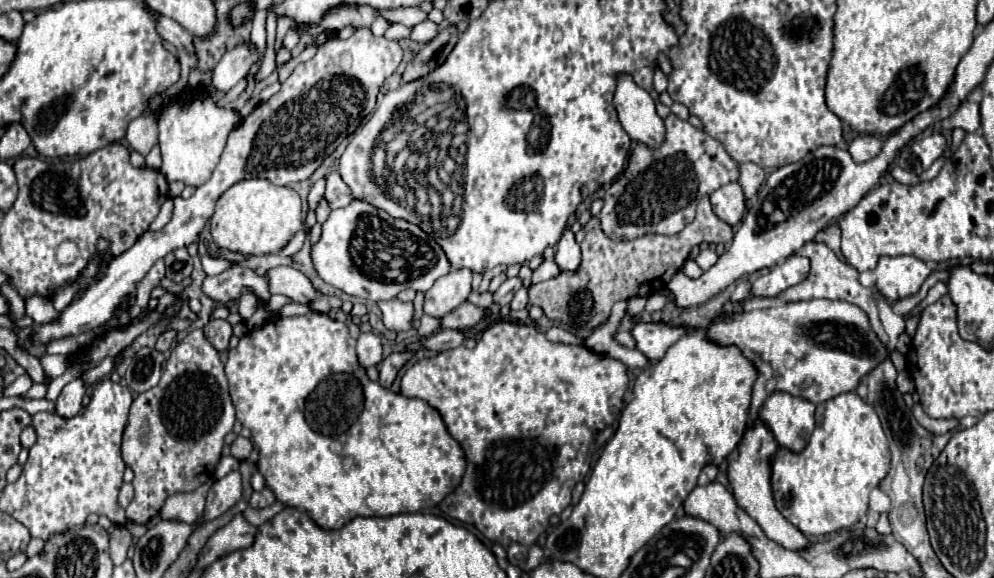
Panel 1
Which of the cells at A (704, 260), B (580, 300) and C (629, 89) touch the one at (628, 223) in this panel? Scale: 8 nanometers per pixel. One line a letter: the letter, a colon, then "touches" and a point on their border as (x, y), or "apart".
A: apart
B: touches (651, 233)
C: touches (655, 146)

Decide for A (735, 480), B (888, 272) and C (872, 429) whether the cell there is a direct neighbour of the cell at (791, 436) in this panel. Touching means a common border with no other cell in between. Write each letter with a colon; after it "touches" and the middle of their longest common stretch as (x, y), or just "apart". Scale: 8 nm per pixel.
A: touches (770, 429)
B: apart
C: touches (809, 437)

